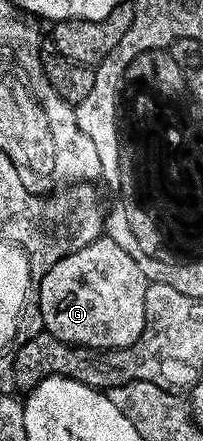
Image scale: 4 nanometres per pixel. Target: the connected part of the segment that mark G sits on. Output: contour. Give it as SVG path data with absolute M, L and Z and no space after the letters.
M101 235L93 243L65 255L49 271L37 281L37 292L40 299L41 316L44 320L44 330L53 334L70 345L79 345L83 349L97 349L110 351L124 349L141 335L145 327L145 291L148 282L145 275L141 275L141 267L133 263L133 255L129 251L121 251L117 243L106 235Z

